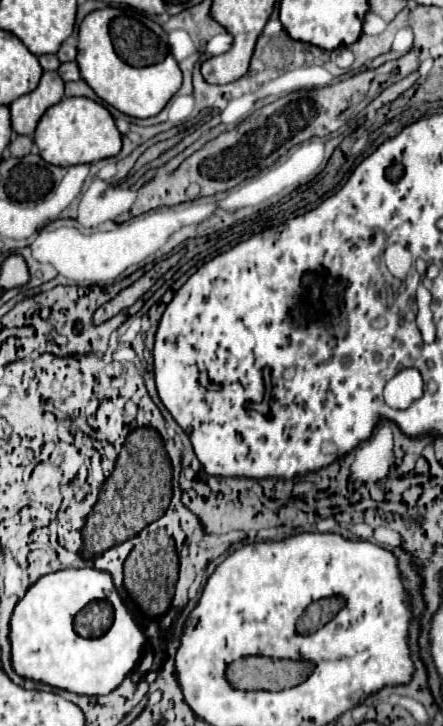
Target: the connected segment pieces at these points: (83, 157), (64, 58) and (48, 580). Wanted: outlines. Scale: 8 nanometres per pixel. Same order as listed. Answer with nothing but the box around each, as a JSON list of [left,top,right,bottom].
[[33,98,121,166],[55,34,77,62],[11,568,147,696]]

